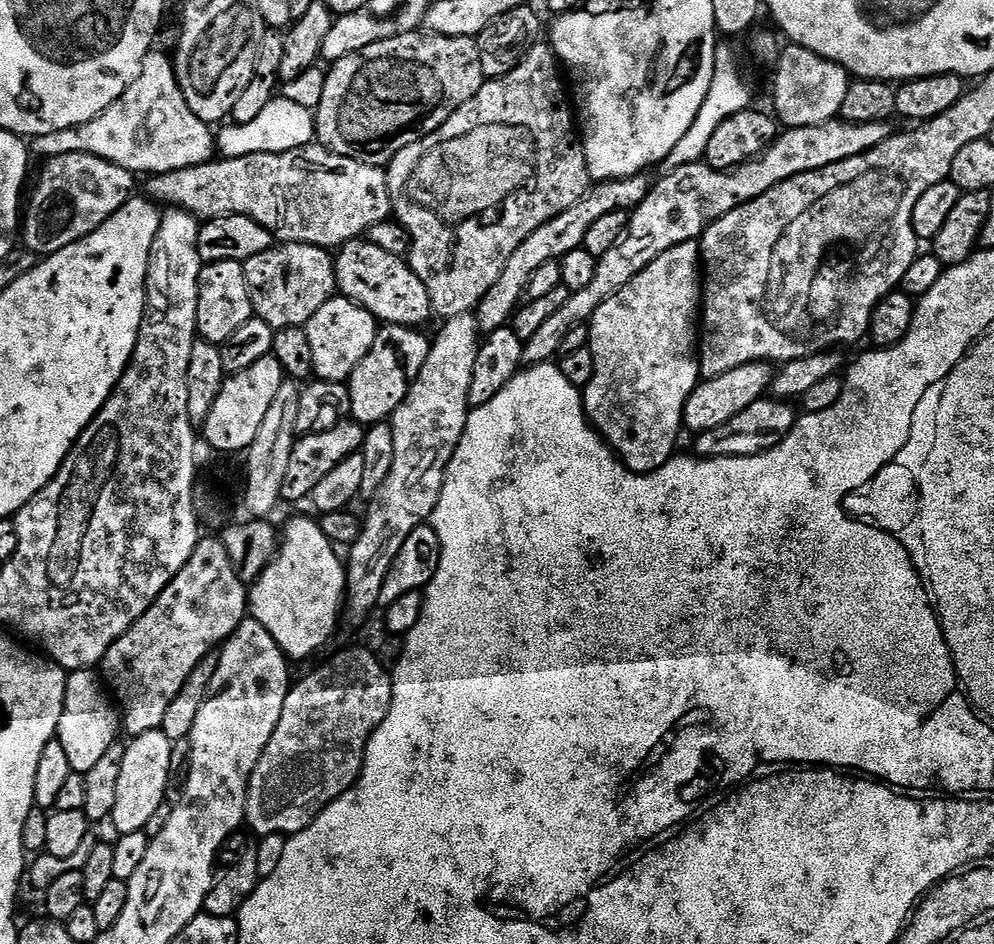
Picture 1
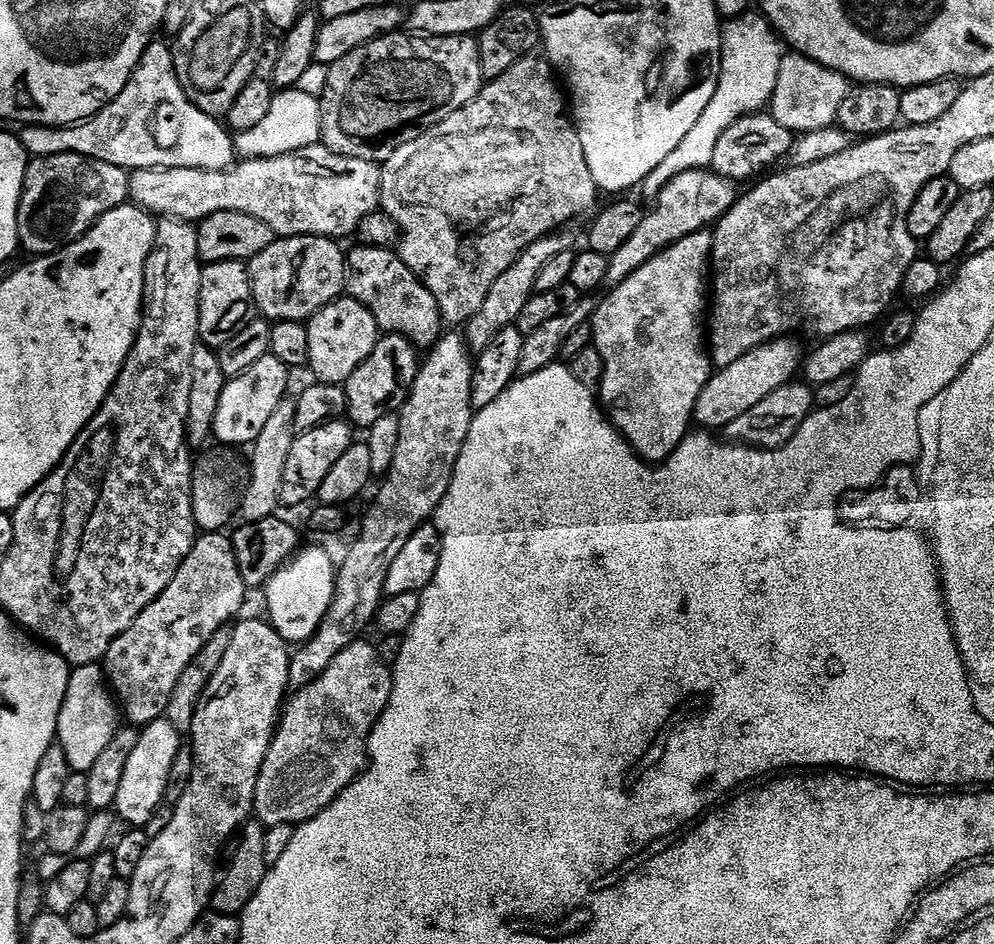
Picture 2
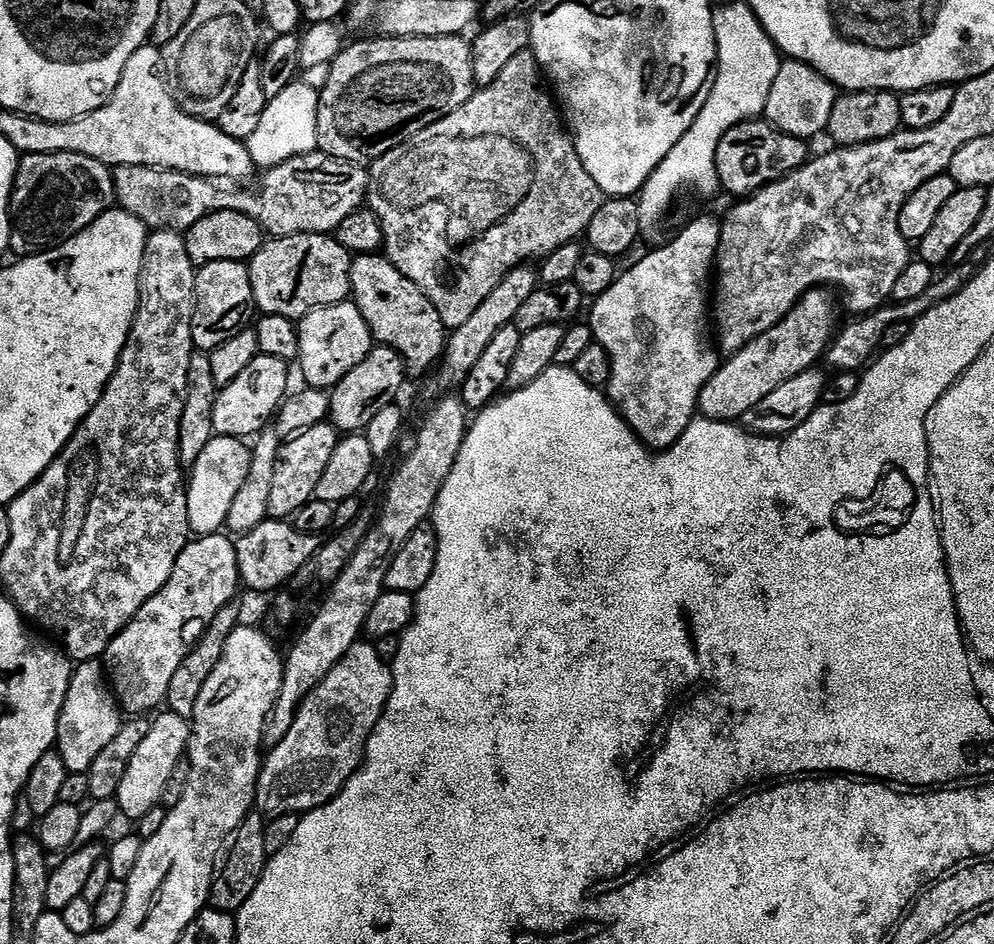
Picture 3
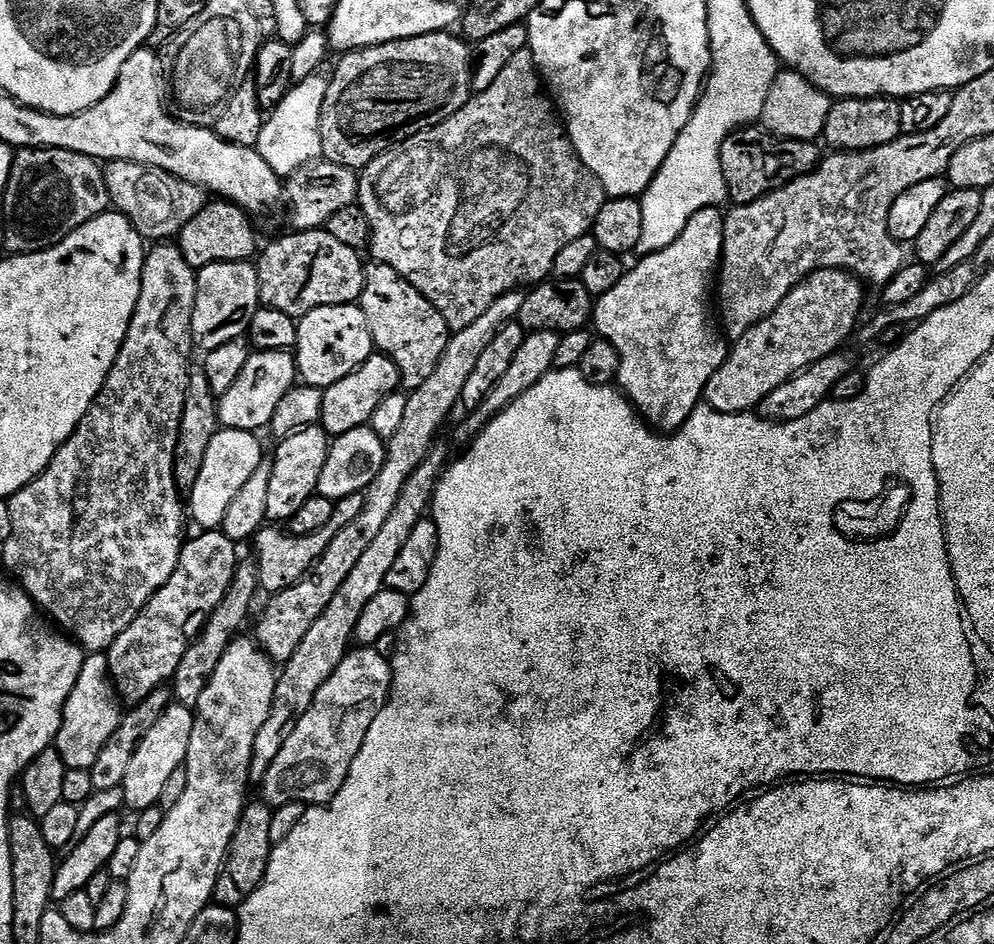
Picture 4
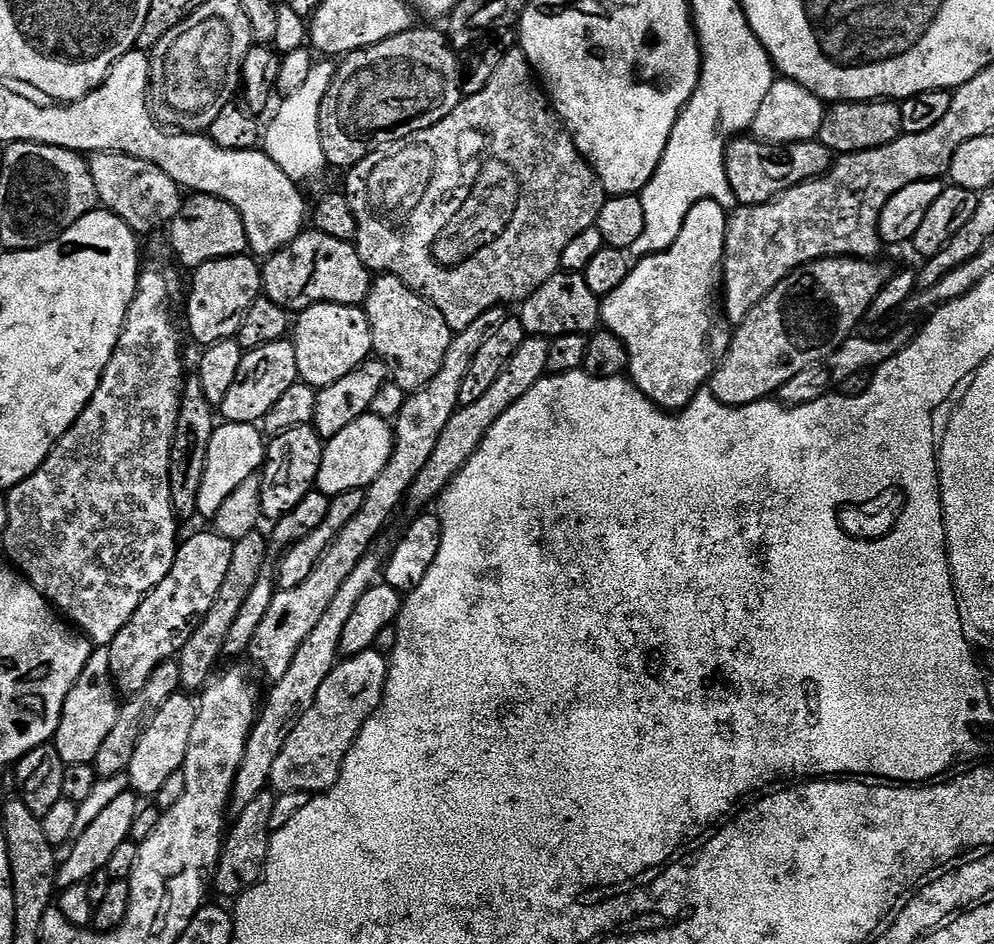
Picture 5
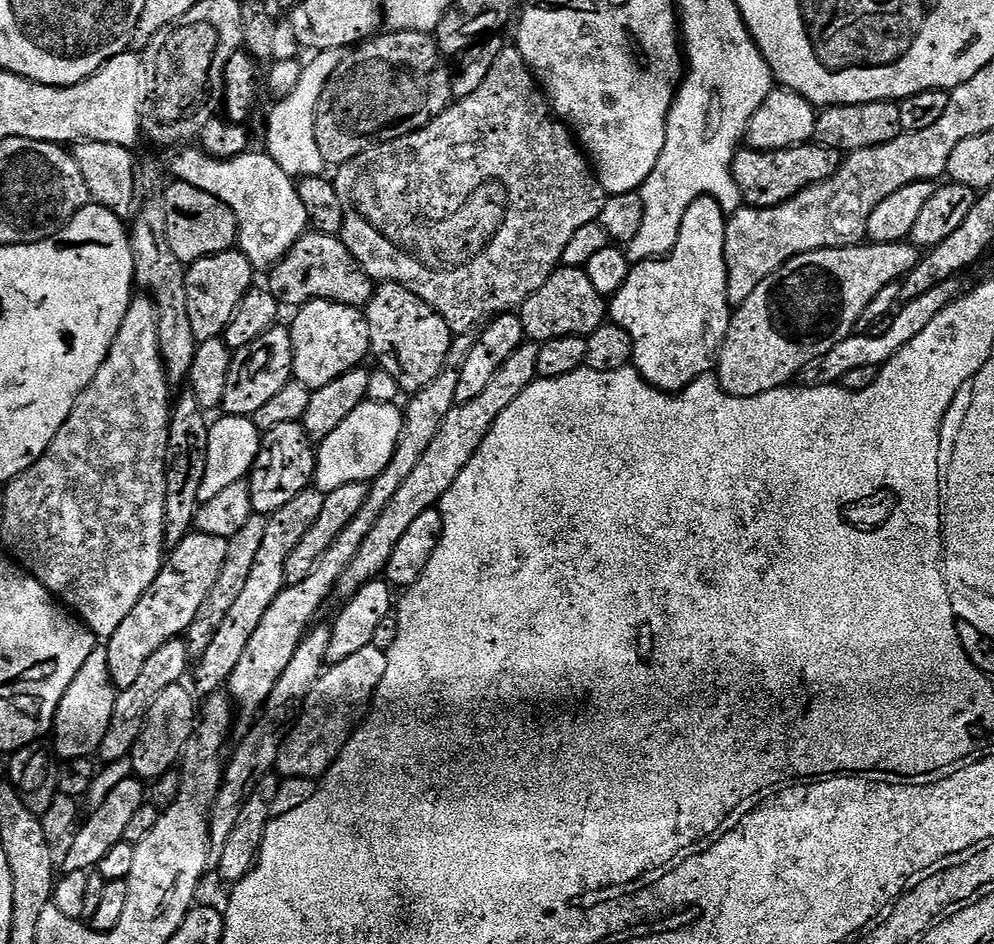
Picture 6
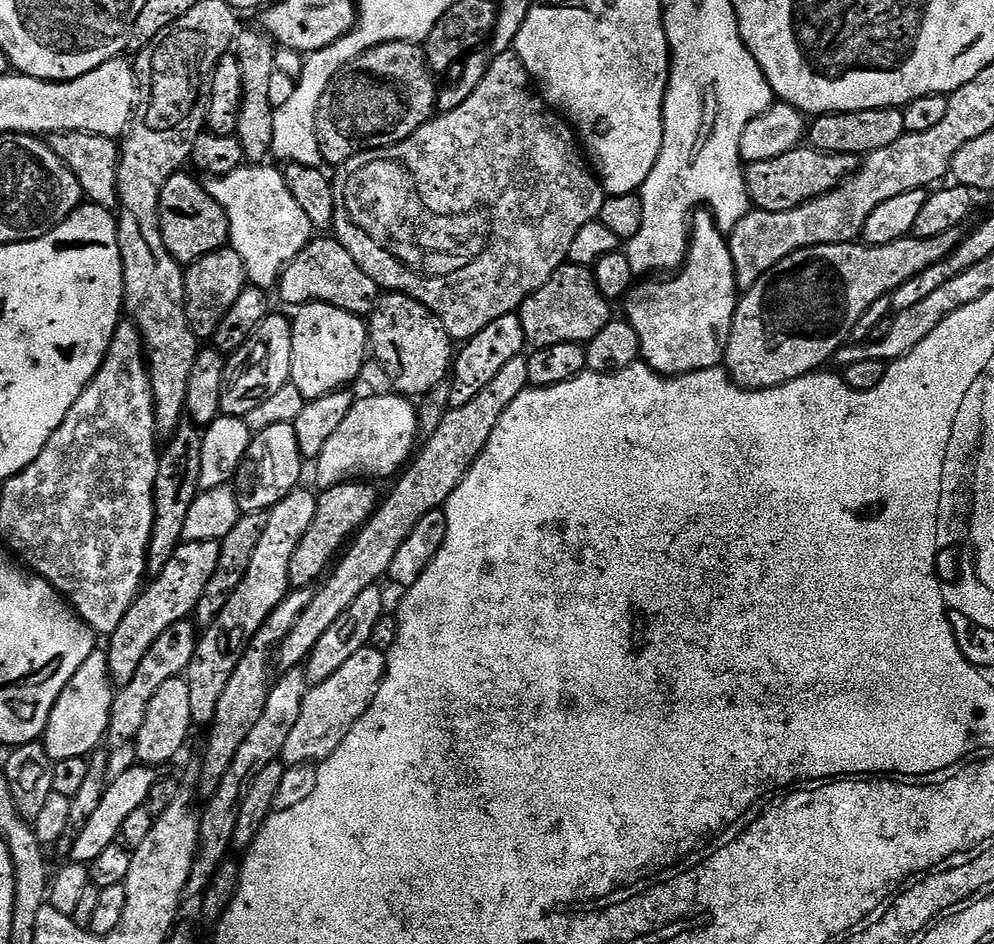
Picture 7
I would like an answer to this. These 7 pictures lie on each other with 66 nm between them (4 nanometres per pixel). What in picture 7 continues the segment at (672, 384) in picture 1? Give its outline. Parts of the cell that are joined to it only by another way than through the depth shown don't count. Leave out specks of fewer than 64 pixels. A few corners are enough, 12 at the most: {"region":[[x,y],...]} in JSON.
{"region":[[711,211],[626,319],[662,376],[721,367],[738,289]]}

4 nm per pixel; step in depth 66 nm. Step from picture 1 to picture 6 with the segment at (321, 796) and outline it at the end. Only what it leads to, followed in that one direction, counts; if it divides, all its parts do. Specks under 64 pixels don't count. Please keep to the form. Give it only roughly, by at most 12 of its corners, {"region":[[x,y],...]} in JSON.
{"region":[[388,654],[331,665],[280,750],[281,777],[316,780],[367,716]]}

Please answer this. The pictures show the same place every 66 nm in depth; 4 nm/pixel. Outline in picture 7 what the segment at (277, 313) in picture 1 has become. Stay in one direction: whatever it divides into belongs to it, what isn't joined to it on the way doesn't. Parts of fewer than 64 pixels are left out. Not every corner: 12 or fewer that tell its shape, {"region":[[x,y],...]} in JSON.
{"region":[[335,238],[313,239],[284,267],[288,304],[361,318],[382,295]]}

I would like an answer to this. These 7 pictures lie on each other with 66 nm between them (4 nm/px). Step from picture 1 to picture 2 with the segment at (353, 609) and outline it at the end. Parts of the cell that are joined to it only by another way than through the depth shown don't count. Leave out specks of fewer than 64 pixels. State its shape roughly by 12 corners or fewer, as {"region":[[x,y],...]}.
{"region":[[448,330],[398,410],[398,451],[291,653],[310,686],[365,635],[406,538],[446,498],[470,426],[473,357]]}

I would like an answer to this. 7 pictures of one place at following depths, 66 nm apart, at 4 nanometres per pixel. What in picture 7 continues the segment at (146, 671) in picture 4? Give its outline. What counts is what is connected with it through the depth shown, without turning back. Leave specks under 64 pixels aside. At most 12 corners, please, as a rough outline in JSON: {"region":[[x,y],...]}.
{"region":[[220,541],[174,550],[107,637],[113,685],[187,620],[219,568]]}

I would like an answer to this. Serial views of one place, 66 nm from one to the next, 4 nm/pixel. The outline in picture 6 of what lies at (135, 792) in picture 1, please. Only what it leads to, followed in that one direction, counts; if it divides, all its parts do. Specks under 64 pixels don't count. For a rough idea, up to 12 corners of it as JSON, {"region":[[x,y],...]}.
{"region":[[183,683],[150,706],[130,757],[155,782],[177,767],[198,719]]}

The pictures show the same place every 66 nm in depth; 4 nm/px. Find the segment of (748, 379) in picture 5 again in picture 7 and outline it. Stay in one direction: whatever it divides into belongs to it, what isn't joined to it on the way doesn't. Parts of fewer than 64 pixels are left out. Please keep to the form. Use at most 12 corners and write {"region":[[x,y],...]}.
{"region":[[810,246],[739,297],[739,388],[823,369],[858,318],[959,246]]}

